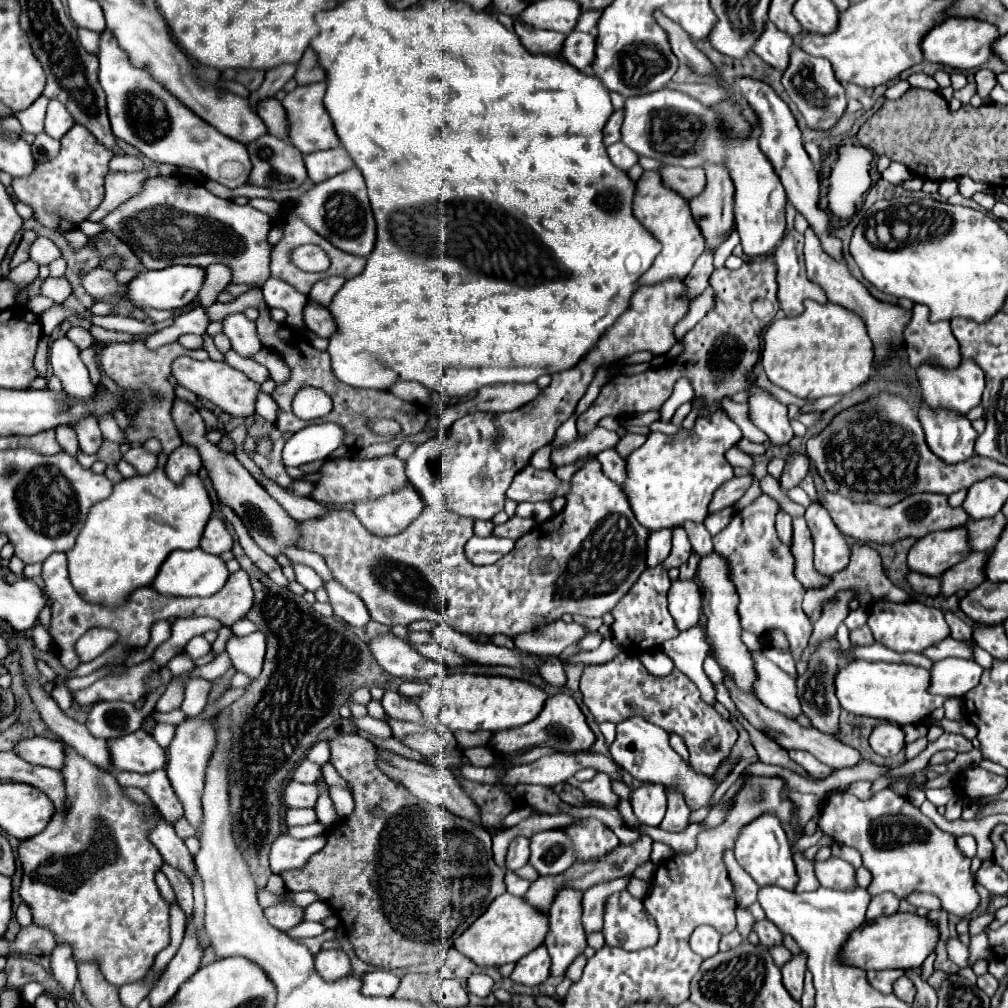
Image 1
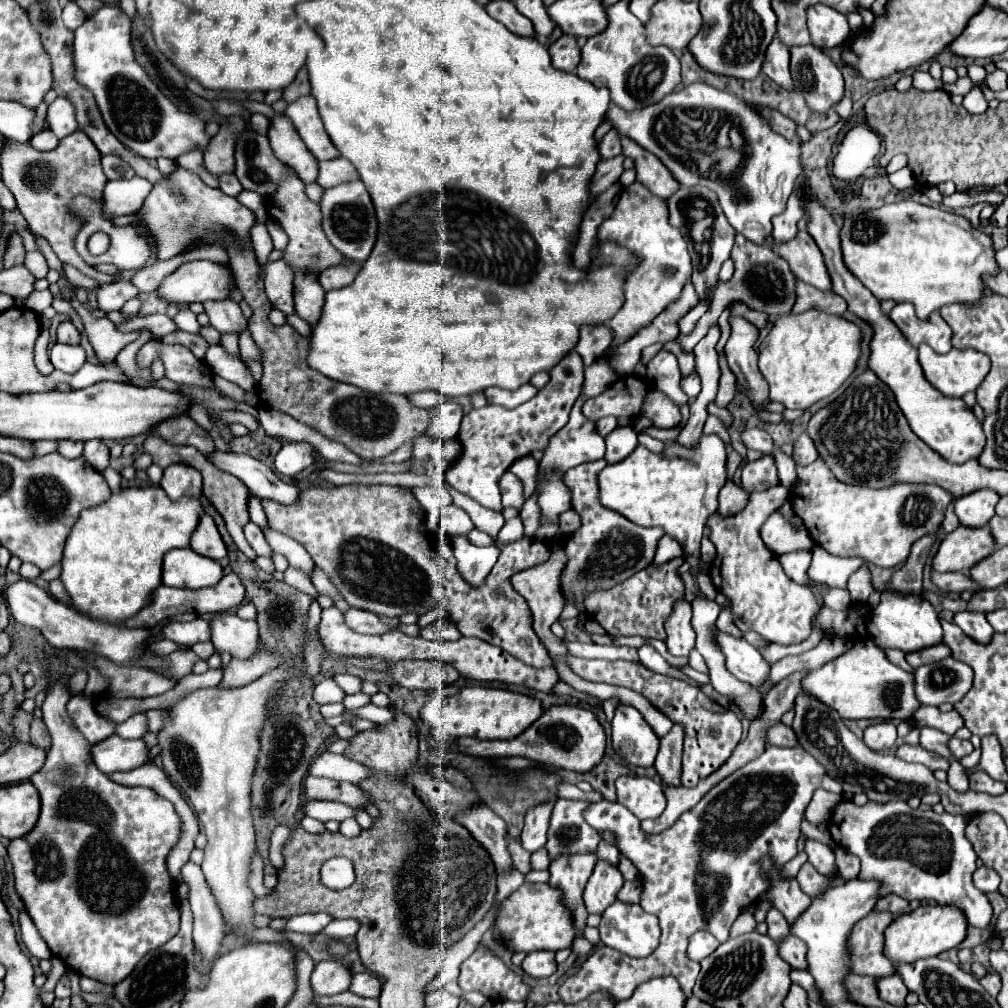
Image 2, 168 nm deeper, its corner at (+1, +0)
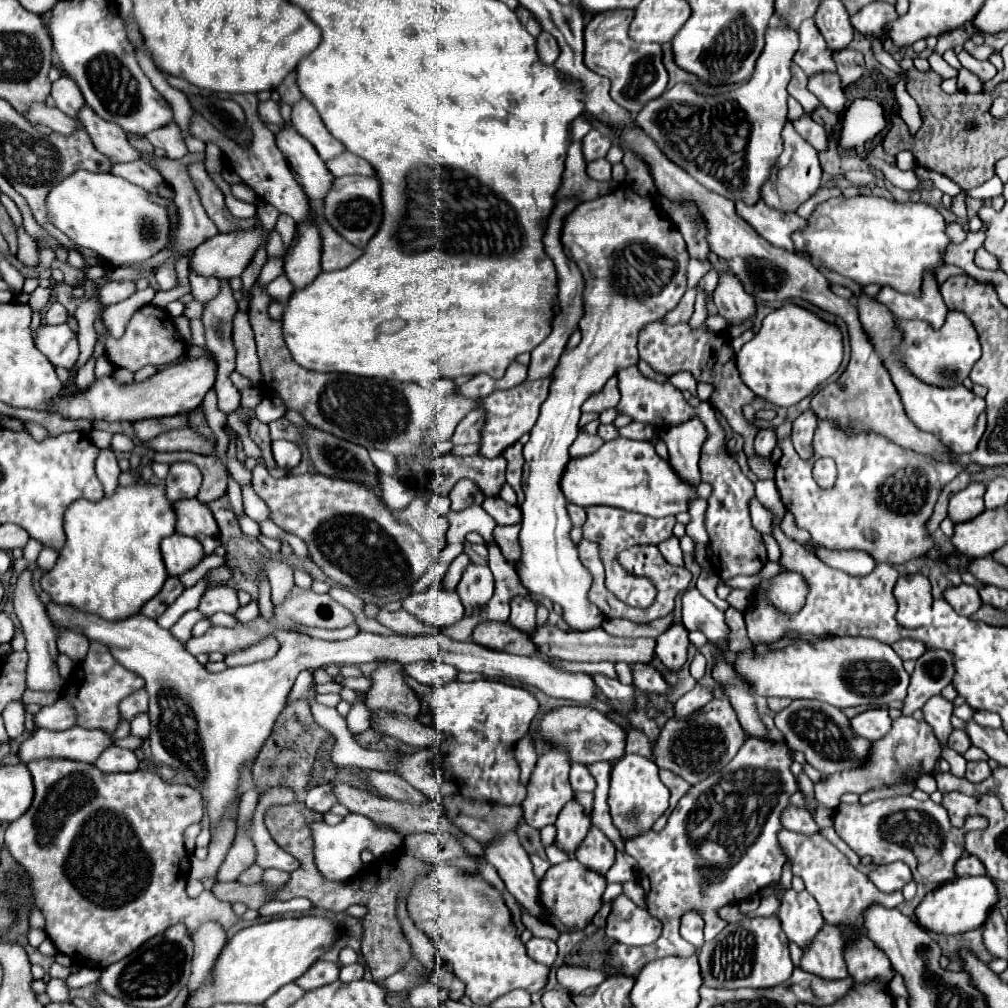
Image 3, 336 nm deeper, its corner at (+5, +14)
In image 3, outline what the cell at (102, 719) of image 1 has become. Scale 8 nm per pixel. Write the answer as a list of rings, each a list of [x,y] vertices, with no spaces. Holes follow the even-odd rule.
[[[57,700],[51,706],[43,706],[35,716],[33,722],[37,728],[47,728],[47,730],[67,730],[75,726],[75,712],[67,702]]]

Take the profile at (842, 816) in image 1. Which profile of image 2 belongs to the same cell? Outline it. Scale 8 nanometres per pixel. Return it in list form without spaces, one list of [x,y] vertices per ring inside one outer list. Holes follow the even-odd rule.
[[[851,800],[839,802],[829,818],[829,832],[833,840],[849,850],[851,854],[859,856],[861,860],[861,880],[877,880],[881,884],[879,888],[879,898],[887,894],[897,894],[907,900],[933,900],[941,906],[955,906],[959,908],[965,916],[967,922],[979,928],[985,928],[993,916],[991,904],[987,896],[973,886],[973,872],[977,870],[975,866],[975,850],[971,848],[971,842],[965,836],[965,828],[969,822],[971,814],[935,814],[933,810],[921,812],[919,808],[911,808],[903,800],[889,800],[889,802],[867,802],[865,806],[857,806]]]

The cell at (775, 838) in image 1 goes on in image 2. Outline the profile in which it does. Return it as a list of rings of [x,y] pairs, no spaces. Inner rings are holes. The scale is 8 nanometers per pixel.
[[[763,854],[759,860],[761,876],[767,880],[767,890],[761,894],[761,900],[769,902],[773,908],[777,908],[787,922],[793,922],[811,902],[807,894],[797,884],[797,878],[785,878],[783,868],[777,866],[771,856]]]

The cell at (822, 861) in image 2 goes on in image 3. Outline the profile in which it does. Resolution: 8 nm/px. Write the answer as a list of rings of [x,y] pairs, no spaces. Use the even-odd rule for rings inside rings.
[[[789,804],[781,812],[781,824],[783,824],[783,828],[799,832],[799,834],[815,834],[815,832],[819,832],[819,828],[815,826],[815,820],[811,818],[811,814],[807,812],[805,806]]]

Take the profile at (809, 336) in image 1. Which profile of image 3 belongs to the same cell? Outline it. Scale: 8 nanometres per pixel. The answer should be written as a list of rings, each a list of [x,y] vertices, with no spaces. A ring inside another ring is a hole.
[[[785,304],[763,318],[761,330],[737,352],[741,380],[755,396],[773,406],[789,408],[807,398],[817,386],[833,376],[843,360],[843,336],[837,326],[823,322],[813,312]]]

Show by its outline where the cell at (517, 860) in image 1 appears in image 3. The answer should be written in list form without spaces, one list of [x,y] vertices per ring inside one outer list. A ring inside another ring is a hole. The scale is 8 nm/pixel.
[[[555,746],[539,758],[537,768],[527,784],[527,798],[523,802],[523,816],[529,826],[543,828],[547,824],[553,824],[557,820],[557,814],[561,812],[561,808],[573,798],[573,790],[569,784],[569,768],[571,768],[569,754]]]

